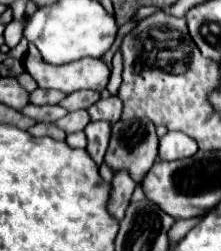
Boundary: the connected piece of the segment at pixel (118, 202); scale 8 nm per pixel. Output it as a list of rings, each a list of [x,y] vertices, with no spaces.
[[[114,171],[114,177],[112,177],[112,197],[110,197],[110,207],[108,211],[116,217],[116,219],[122,219],[124,217],[124,211],[130,203],[130,195],[136,187],[136,181],[128,175],[128,171]]]

